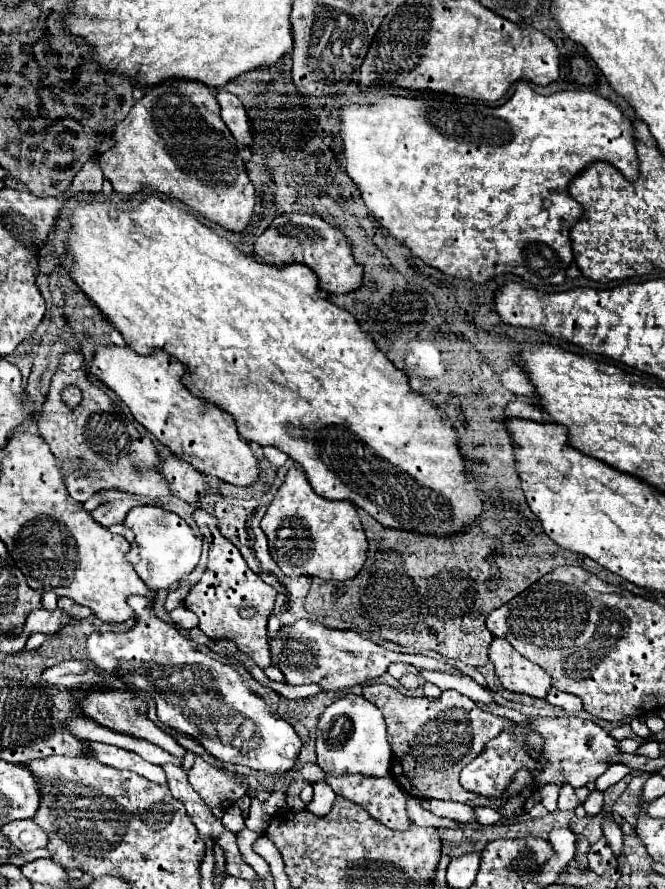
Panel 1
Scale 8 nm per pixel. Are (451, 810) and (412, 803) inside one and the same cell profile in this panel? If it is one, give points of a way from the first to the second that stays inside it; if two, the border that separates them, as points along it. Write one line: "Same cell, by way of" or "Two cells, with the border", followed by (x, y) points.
Two cells, with the border (420, 799), (422, 808), (436, 816), (456, 820), (456, 822), (460, 823)

